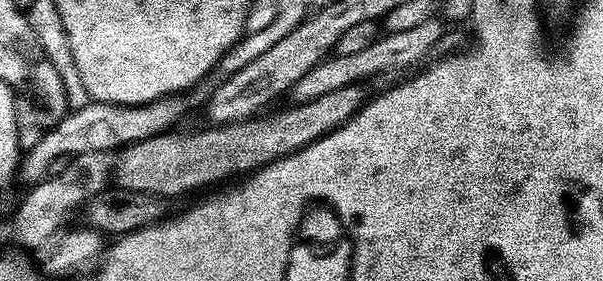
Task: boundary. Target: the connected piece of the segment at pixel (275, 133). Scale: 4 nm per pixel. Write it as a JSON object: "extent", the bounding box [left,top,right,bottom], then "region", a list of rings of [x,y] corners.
{"extent":[113,84,364,201],"region":[[[349,84],[311,101],[292,102],[284,111],[275,111],[272,115],[263,113],[258,117],[238,119],[235,123],[206,125],[192,135],[177,135],[175,131],[154,135],[139,143],[128,143],[118,152],[113,179],[124,191],[149,193],[171,201],[174,195],[187,195],[198,187],[222,184],[219,182],[230,175],[242,176],[267,166],[274,159],[297,153],[305,145],[345,125],[345,121],[360,111],[364,102],[364,88]]]}

